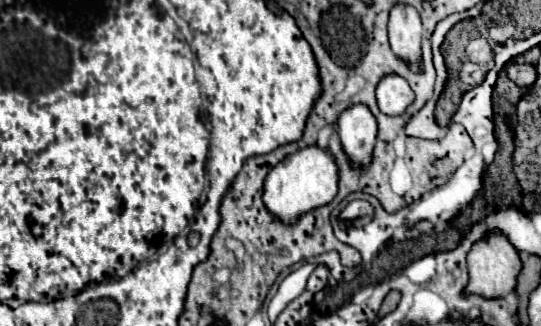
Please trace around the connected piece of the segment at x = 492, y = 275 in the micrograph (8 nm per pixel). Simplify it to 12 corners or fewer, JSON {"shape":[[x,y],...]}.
{"shape":[[500,233],[468,253],[466,291],[502,299],[516,287],[520,257]]}

